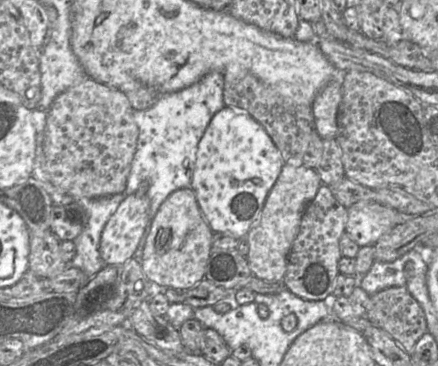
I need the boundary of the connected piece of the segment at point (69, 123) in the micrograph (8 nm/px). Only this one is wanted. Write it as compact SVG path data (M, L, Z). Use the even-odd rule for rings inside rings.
M85 78L59 94L49 109L44 155L52 182L73 198L101 198L124 192L137 149L134 109L119 89Z

